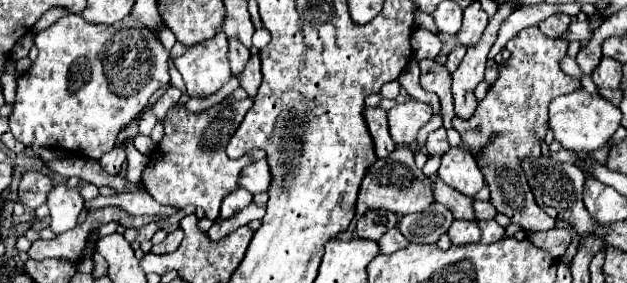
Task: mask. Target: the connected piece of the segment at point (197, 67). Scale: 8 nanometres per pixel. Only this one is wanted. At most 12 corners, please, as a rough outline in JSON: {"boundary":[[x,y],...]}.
{"boundary":[[227,38],[191,46],[175,58],[191,98],[227,84]]}

